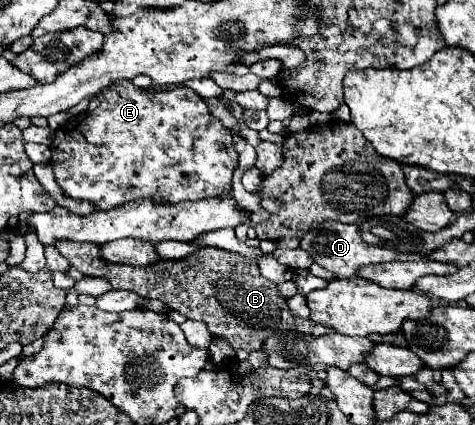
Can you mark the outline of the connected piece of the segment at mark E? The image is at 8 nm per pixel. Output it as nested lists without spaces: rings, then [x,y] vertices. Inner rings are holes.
[[[121,81],[101,91],[97,99],[101,105],[95,111],[69,119],[55,131],[51,143],[53,175],[67,197],[85,199],[97,209],[113,209],[137,199],[153,199],[159,203],[209,199],[231,189],[231,175],[239,159],[233,149],[233,137],[223,123],[209,113],[195,91],[177,87],[173,91],[145,93],[131,81]]]

